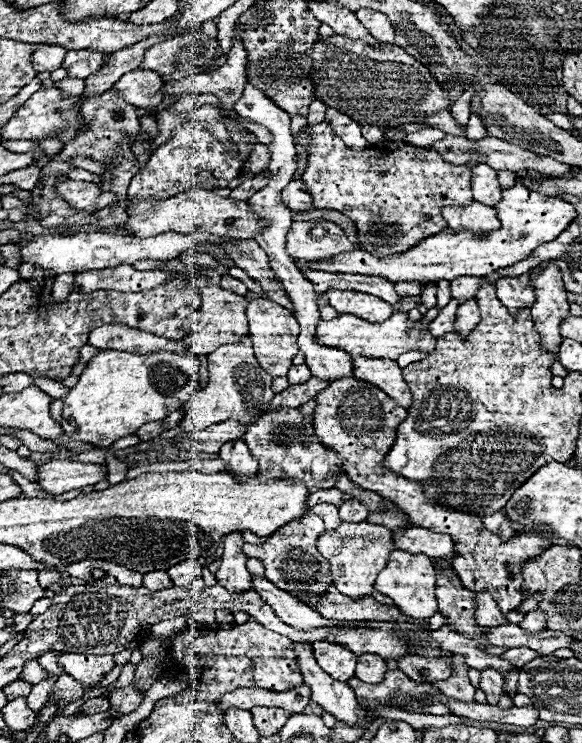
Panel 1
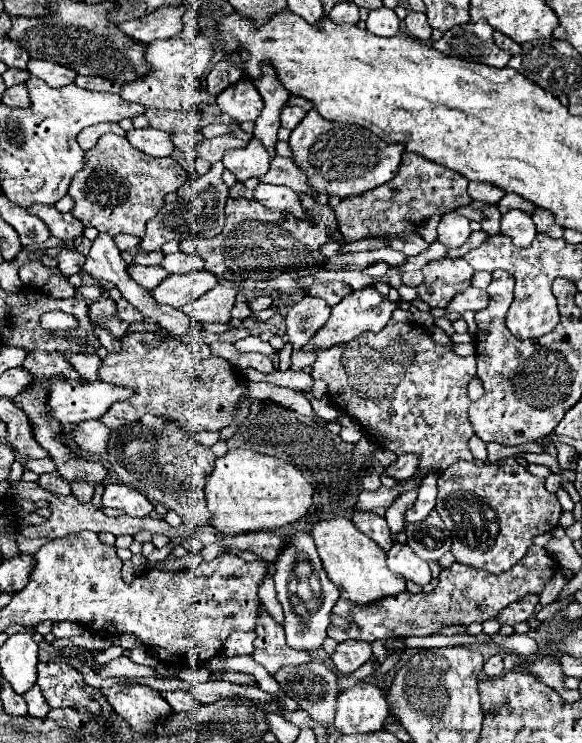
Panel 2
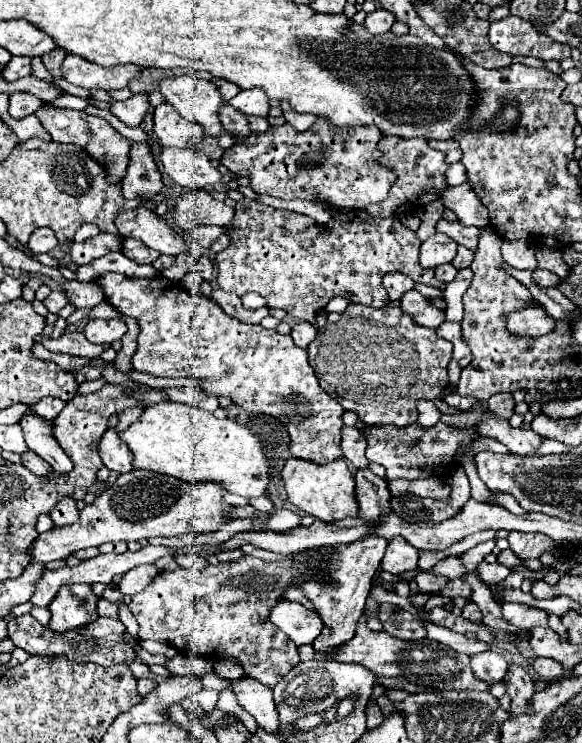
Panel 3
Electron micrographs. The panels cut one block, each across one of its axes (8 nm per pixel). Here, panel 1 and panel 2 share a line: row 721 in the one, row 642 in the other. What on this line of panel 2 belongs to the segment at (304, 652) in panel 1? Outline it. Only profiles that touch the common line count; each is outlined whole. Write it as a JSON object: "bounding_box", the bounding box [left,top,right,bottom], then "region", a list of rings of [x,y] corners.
{"bounding_box":[332,640,372,674],"region":[[[346,640],[340,642],[332,654],[332,662],[336,666],[336,672],[340,674],[352,674],[358,670],[368,658],[372,656],[370,644],[358,642],[358,640]]]}

